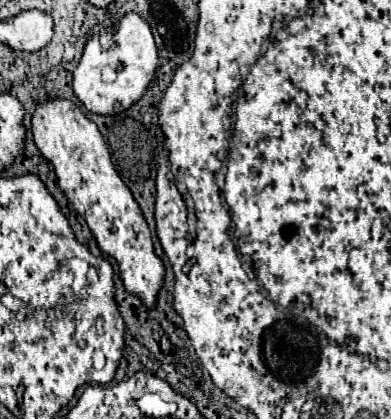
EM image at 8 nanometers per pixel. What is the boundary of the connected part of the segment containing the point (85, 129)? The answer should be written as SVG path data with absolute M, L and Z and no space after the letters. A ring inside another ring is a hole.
M48 98L46 102L40 102L30 124L36 148L56 170L60 190L66 194L74 210L88 222L100 250L116 258L126 290L142 298L146 308L152 308L156 304L158 290L162 288L164 264L154 254L146 220L132 192L118 176L98 126L88 120L74 102L62 98Z

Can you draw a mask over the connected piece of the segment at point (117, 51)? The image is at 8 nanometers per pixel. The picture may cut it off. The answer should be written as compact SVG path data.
M126 12L114 32L114 46L102 48L96 36L86 46L80 64L74 70L74 94L92 114L114 114L116 104L122 108L132 106L146 92L148 82L154 78L158 66L156 44L150 24L138 12Z

